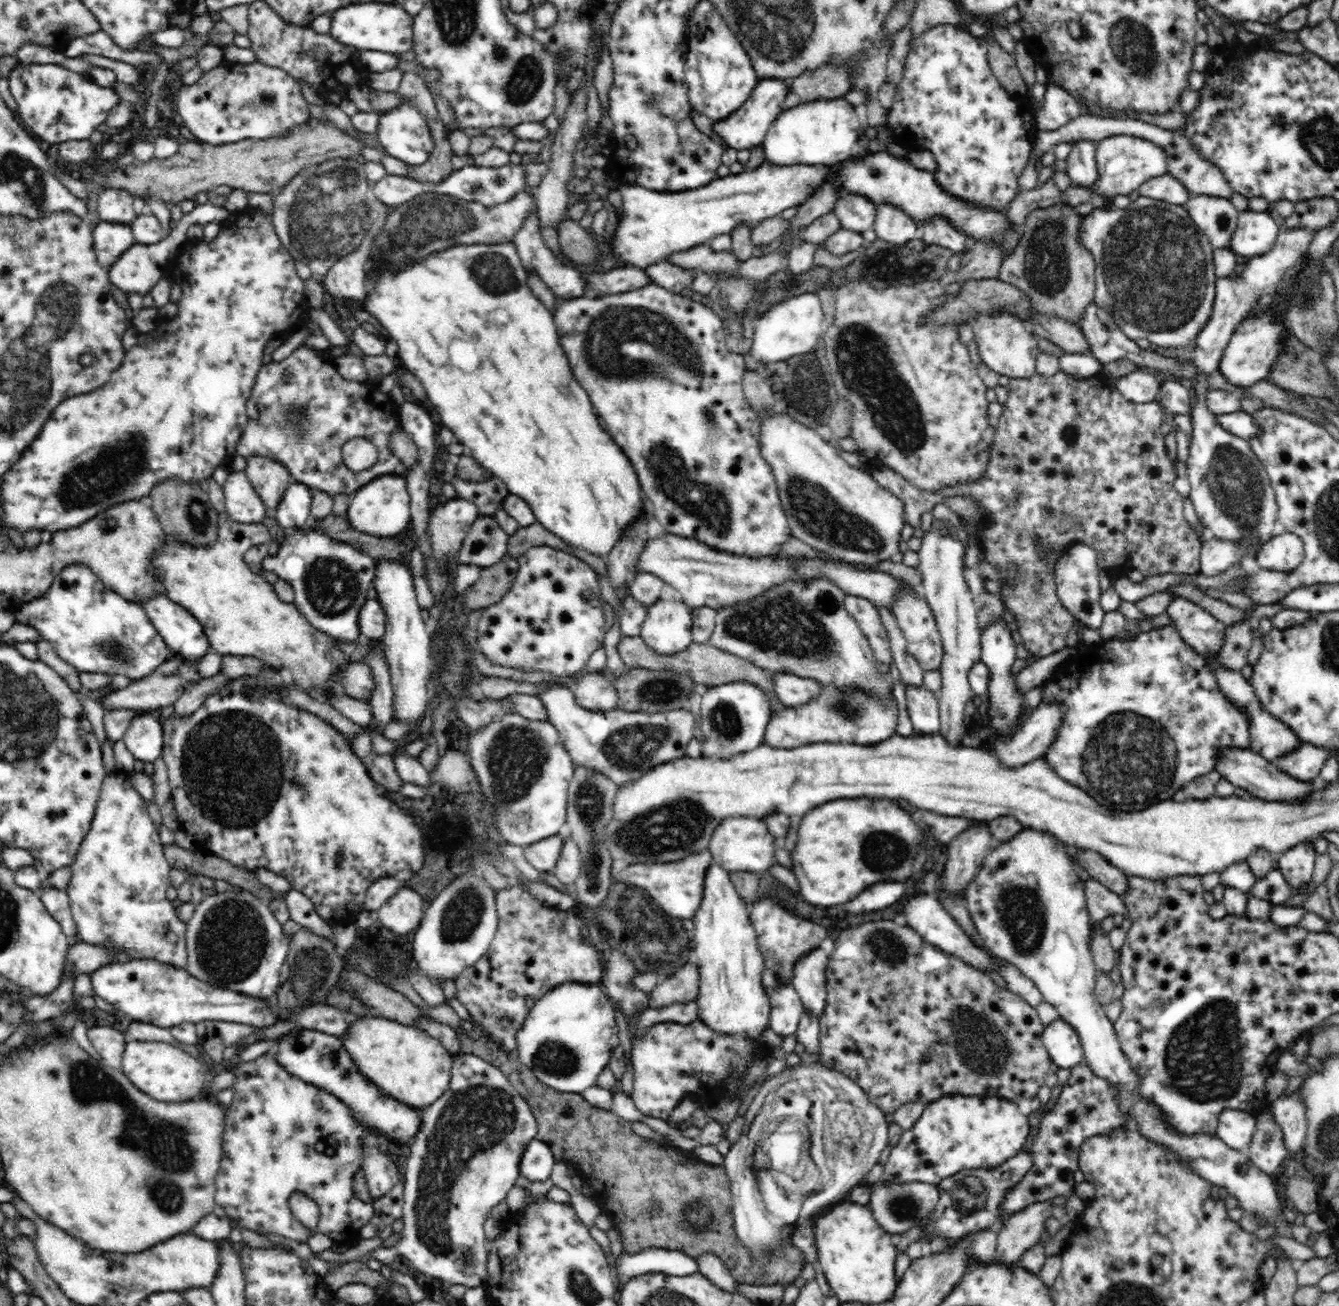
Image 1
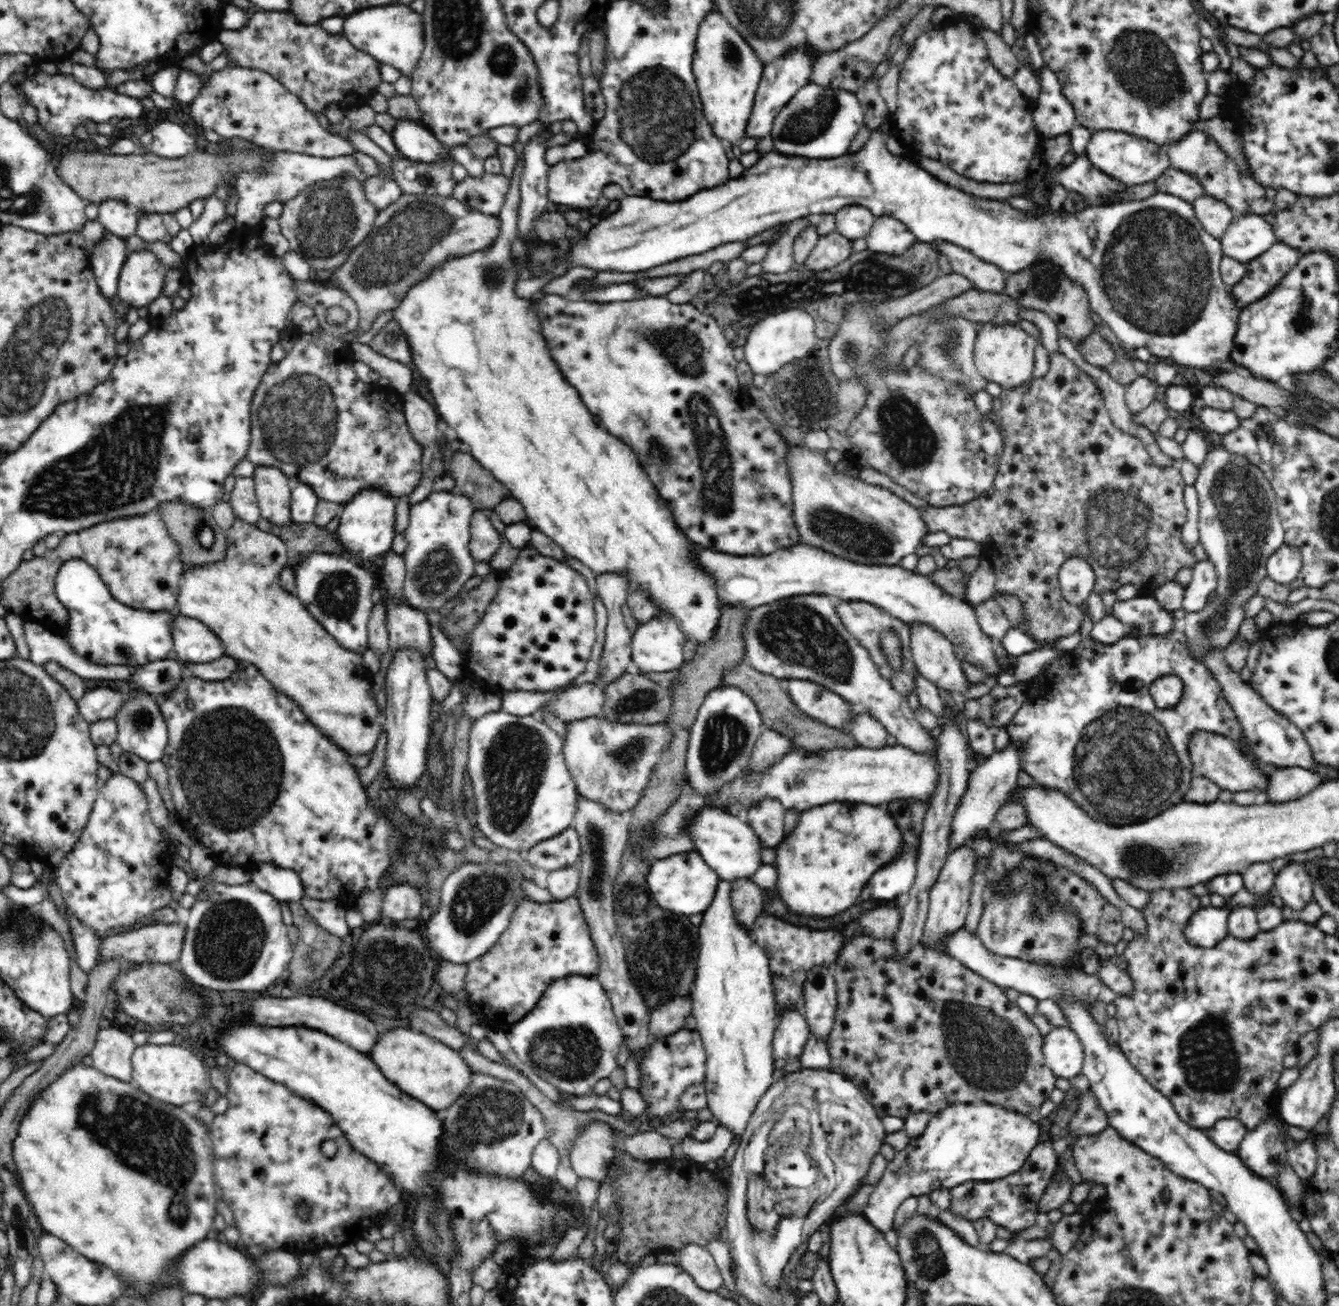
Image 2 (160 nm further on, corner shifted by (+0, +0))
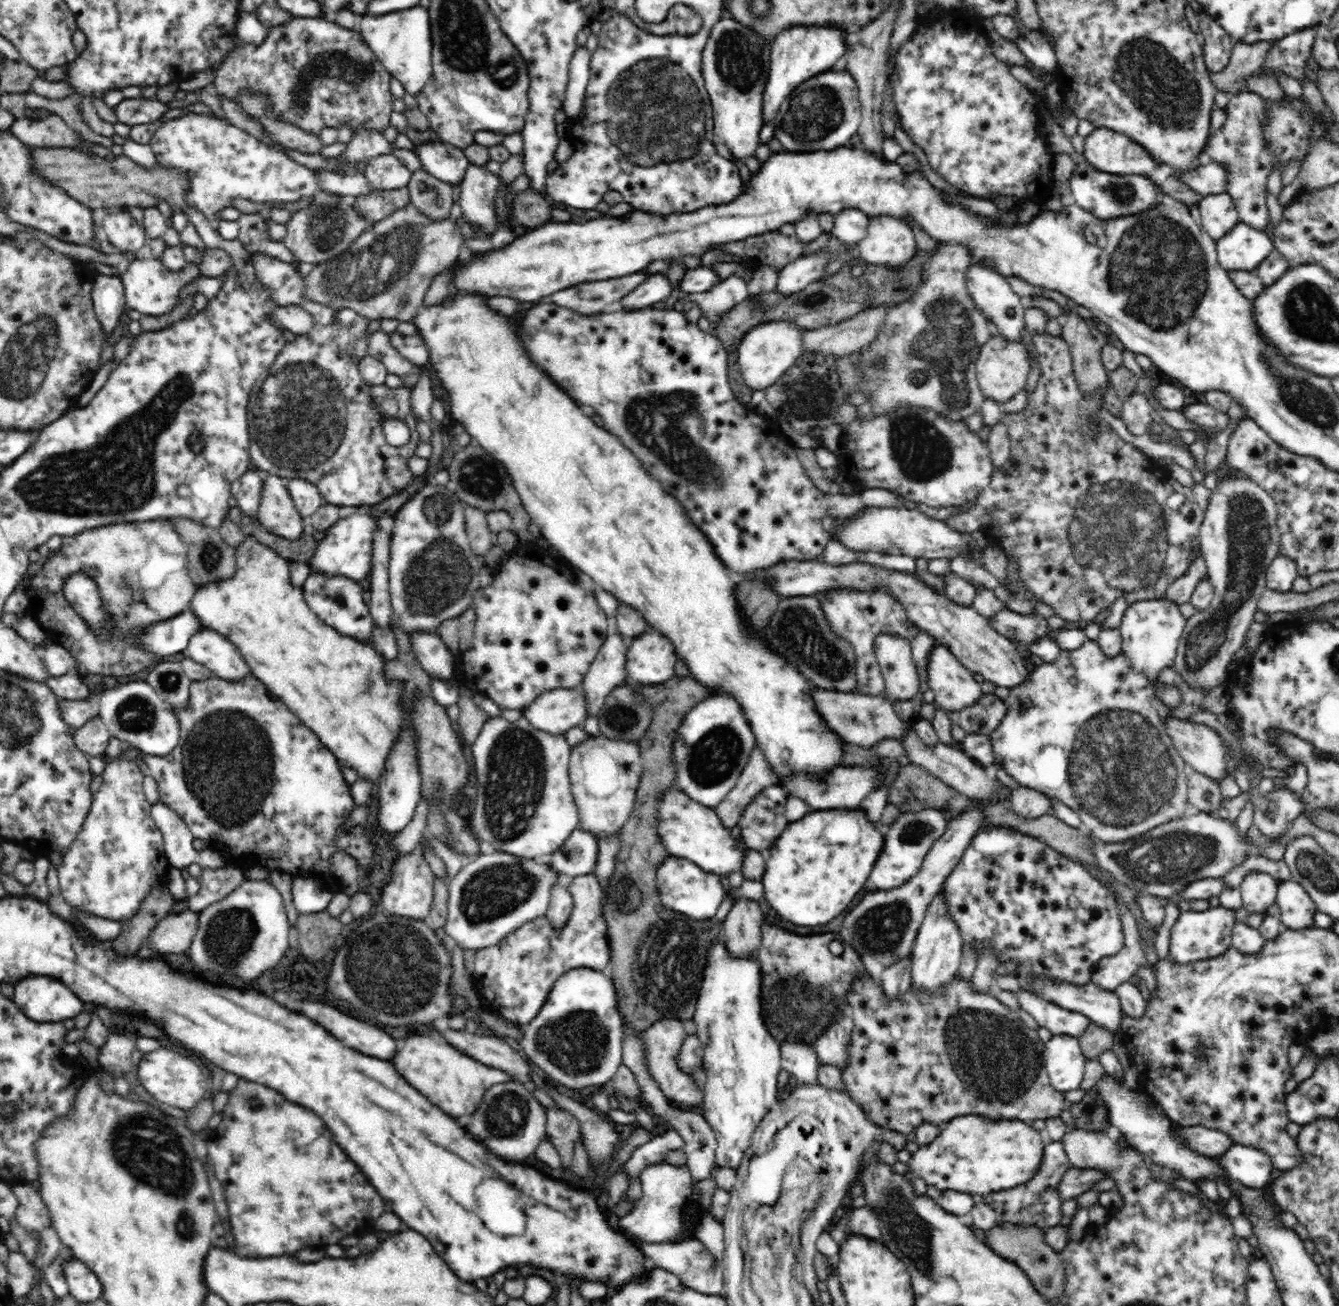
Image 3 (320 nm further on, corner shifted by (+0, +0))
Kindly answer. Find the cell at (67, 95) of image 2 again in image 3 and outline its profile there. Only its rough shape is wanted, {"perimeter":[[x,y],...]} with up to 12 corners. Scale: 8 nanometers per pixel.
{"perimeter":[[125,99],[118,122],[136,126],[162,118],[170,107],[157,99]]}

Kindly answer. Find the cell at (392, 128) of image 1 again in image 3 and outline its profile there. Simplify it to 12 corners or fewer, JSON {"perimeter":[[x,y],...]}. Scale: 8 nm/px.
{"perimeter":[[442,140],[417,147],[428,174],[452,186],[463,182],[469,160]]}

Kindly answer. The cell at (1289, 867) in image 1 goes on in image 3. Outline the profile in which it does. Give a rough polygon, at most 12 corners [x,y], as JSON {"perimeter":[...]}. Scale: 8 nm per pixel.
{"perimeter":[[1294,879],[1279,882],[1278,918],[1298,931],[1314,927],[1315,902]]}

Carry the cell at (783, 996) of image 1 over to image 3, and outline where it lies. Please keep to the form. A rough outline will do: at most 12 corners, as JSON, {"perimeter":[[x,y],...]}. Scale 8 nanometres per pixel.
{"perimeter":[[812,1042],[780,1044],[781,1066],[794,1085],[818,1080],[819,1059]]}

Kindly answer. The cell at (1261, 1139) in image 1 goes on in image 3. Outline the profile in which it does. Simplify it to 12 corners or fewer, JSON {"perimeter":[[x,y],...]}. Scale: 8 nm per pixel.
{"perimeter":[[1233,1144],[1216,1159],[1232,1180],[1267,1188],[1273,1162],[1259,1148]]}

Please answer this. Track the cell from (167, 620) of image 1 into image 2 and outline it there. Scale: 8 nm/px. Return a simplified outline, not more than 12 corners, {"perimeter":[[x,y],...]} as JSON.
{"perimeter":[[172,612],[173,656],[184,664],[227,656],[203,622]]}

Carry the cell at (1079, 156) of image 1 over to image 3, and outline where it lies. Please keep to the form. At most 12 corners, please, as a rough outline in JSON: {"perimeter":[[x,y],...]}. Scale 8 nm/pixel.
{"perimeter":[[1076,165],[1075,203],[1101,220],[1146,212],[1165,197],[1148,175]]}

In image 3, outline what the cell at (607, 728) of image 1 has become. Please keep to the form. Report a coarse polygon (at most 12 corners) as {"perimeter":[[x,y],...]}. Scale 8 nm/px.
{"perimeter":[[596,737],[571,748],[582,829],[597,838],[630,818],[639,741]]}

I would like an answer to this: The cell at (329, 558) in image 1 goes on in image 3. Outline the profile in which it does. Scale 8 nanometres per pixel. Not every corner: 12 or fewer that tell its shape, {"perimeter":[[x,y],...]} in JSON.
{"perimeter":[[312,573],[301,588],[320,620],[365,641],[374,622],[359,583]]}

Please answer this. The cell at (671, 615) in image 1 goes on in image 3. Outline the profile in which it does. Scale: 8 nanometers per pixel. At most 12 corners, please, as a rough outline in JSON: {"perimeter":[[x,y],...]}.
{"perimeter":[[649,630],[628,641],[628,679],[670,680],[676,649]]}

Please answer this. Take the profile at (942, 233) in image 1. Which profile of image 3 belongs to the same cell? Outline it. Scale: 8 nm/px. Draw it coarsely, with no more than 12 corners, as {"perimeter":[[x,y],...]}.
{"perimeter":[[973,263],[965,283],[977,309],[1010,342],[1026,341],[1027,302],[1007,277]]}

